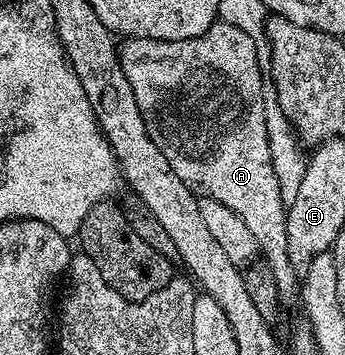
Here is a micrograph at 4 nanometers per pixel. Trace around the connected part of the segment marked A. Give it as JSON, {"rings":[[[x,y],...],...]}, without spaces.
{"rings":[[[217,20],[212,27],[208,27],[208,31],[204,31],[204,35],[196,35],[196,39],[161,41],[160,39],[148,39],[147,37],[131,37],[125,44],[126,46],[121,46],[120,49],[122,70],[124,75],[128,75],[128,83],[132,83],[132,91],[136,95],[140,115],[144,115],[144,127],[148,127],[148,135],[152,139],[152,143],[156,143],[156,147],[160,147],[164,159],[168,159],[172,171],[176,171],[176,175],[180,175],[180,179],[184,184],[195,191],[203,189],[201,192],[205,196],[224,203],[224,207],[232,207],[232,211],[236,211],[236,215],[240,215],[240,219],[244,219],[244,227],[248,227],[248,231],[252,231],[252,239],[256,239],[261,260],[269,265],[272,271],[272,279],[276,279],[279,298],[286,299],[286,296],[293,291],[294,284],[297,281],[299,284],[300,275],[288,255],[288,227],[286,226],[288,205],[284,197],[282,201],[284,185],[283,182],[276,179],[274,154],[268,143],[268,131],[264,123],[264,103],[262,102],[264,71],[256,59],[256,43],[252,39],[252,35],[240,31],[240,27],[236,27],[232,23]]]}

